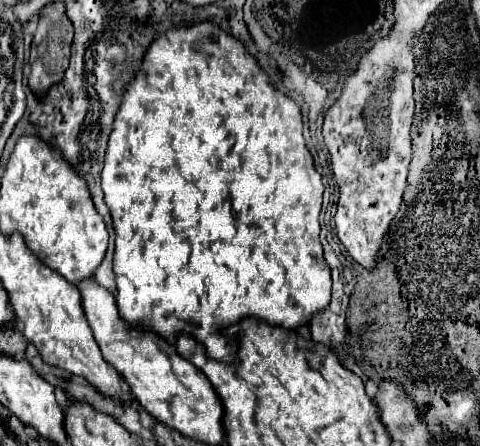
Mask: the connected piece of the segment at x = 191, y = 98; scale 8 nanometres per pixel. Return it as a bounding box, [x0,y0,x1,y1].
[101,22,331,362]

